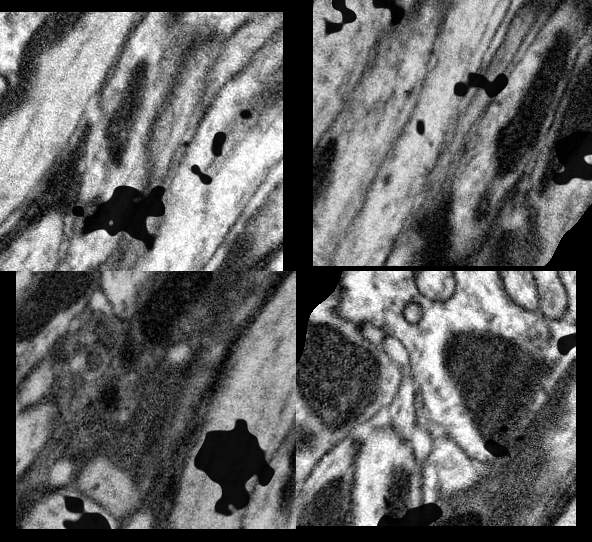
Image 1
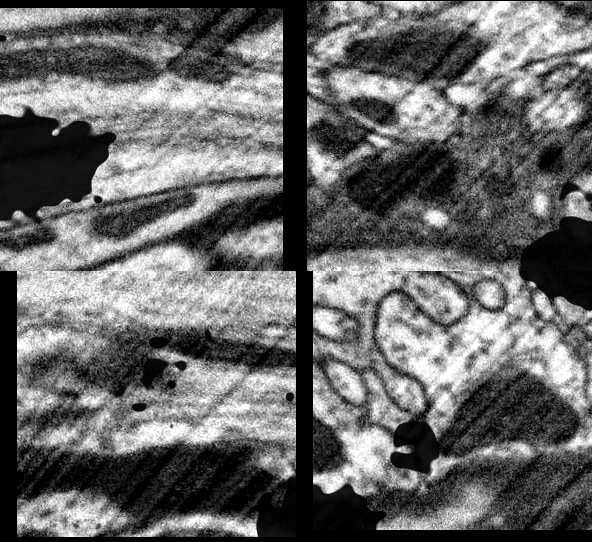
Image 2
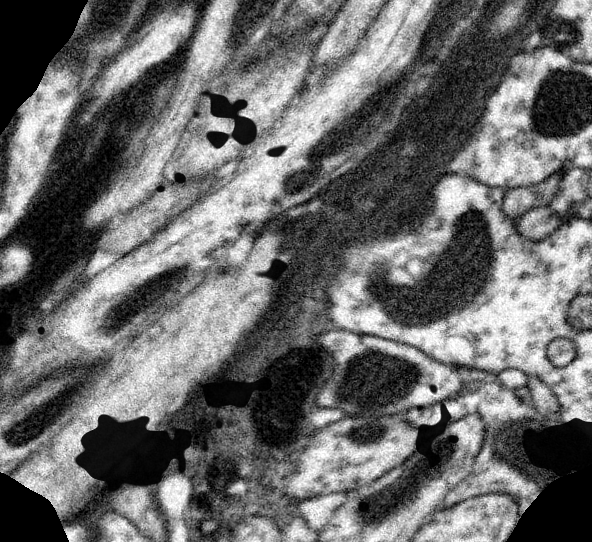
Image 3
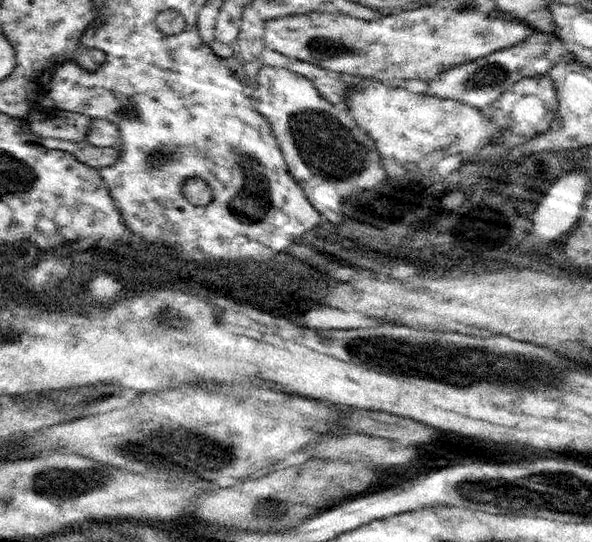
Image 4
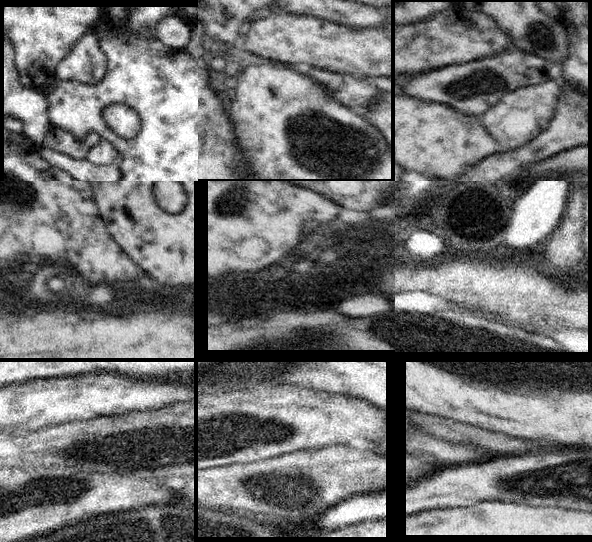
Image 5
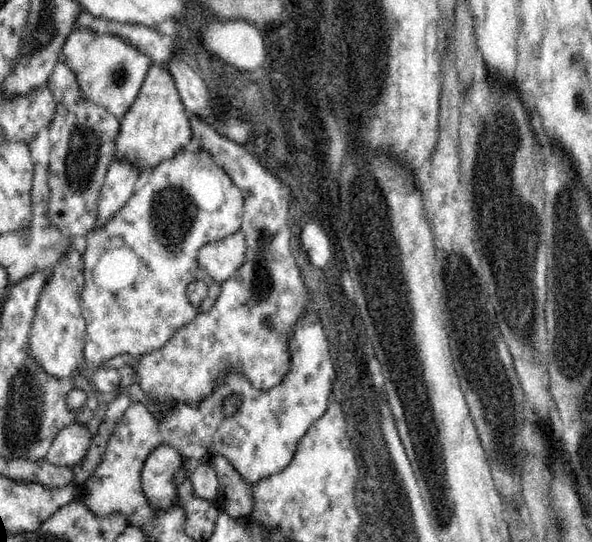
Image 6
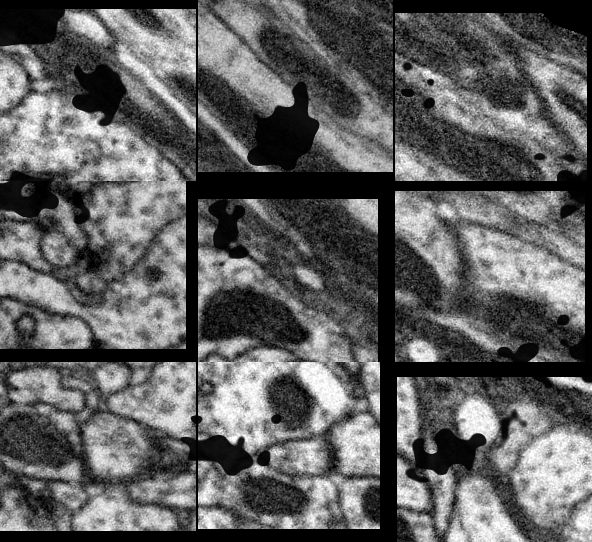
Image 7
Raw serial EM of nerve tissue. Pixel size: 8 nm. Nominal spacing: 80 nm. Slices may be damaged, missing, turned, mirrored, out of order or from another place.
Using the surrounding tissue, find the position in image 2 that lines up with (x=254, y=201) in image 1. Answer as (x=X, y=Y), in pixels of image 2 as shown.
(x=91, y=216)

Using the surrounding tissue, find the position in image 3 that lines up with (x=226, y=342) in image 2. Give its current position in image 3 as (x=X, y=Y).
(x=93, y=380)

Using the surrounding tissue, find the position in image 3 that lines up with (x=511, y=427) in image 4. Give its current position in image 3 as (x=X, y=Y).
(x=25, y=328)

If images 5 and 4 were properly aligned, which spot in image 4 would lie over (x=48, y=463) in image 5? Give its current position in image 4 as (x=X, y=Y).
(x=47, y=455)

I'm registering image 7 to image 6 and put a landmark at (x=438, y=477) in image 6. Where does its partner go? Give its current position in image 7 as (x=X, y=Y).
(x=169, y=62)

